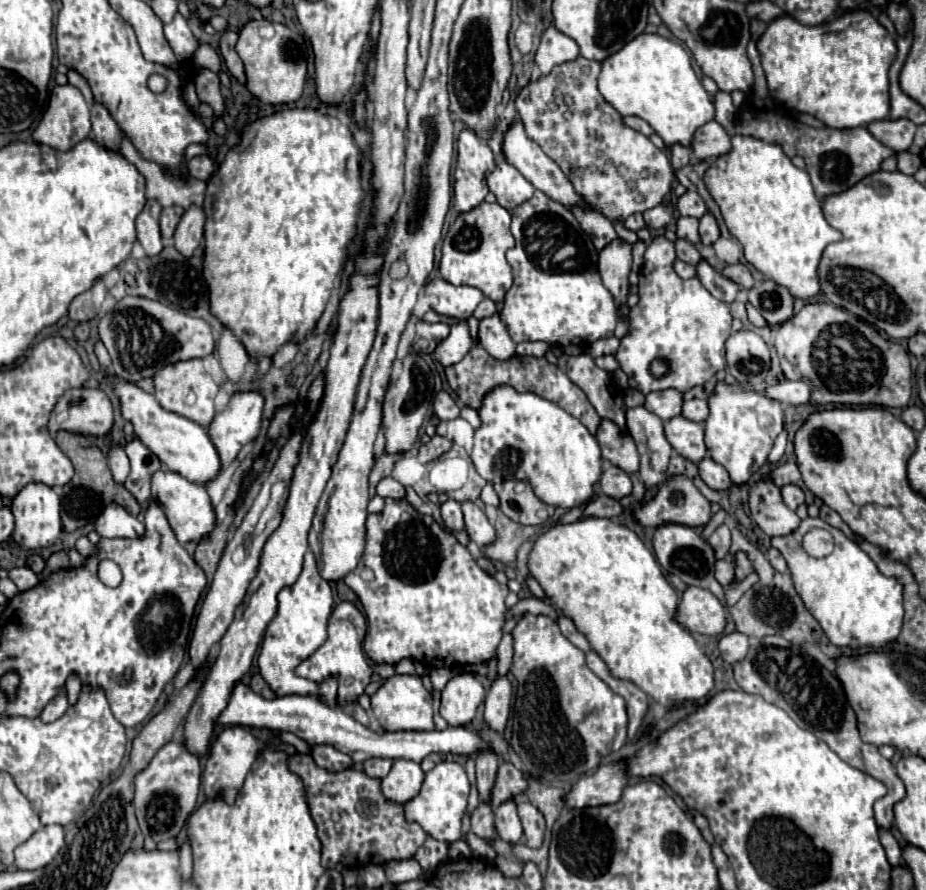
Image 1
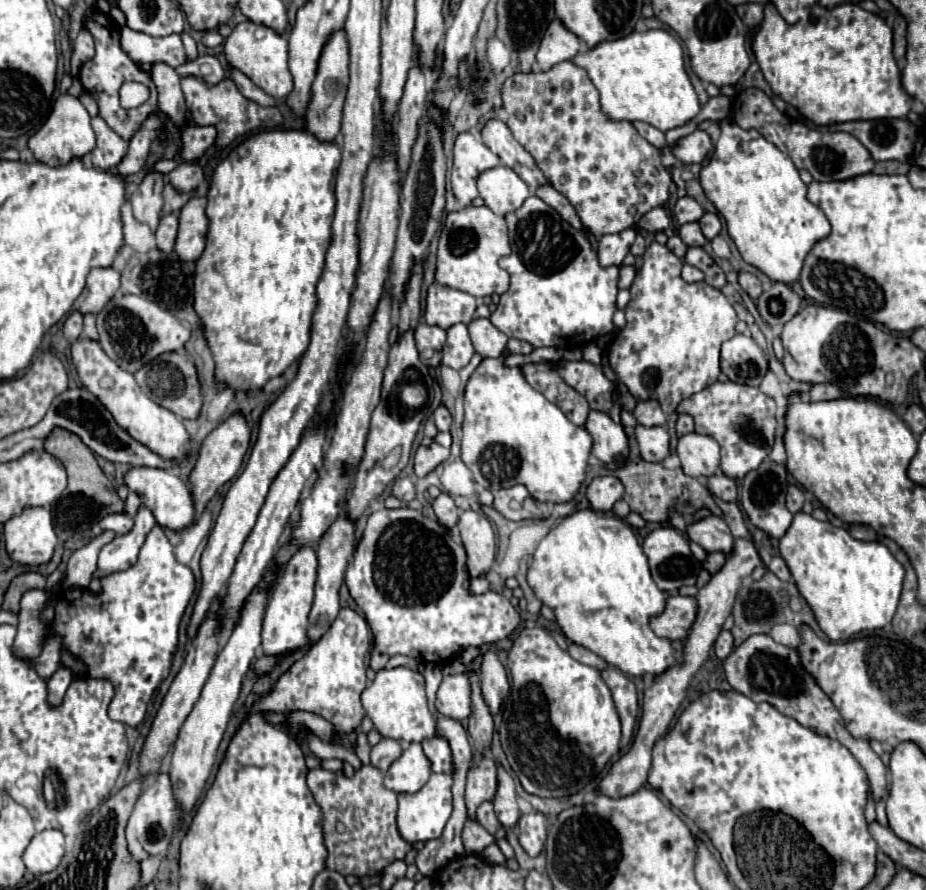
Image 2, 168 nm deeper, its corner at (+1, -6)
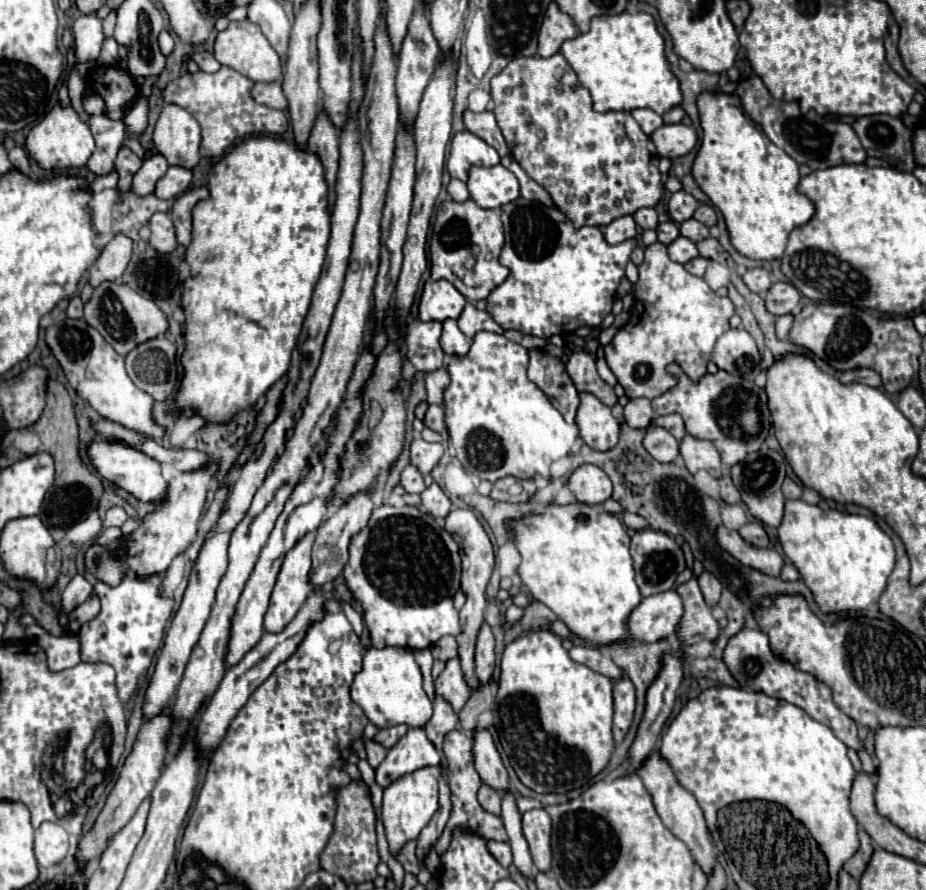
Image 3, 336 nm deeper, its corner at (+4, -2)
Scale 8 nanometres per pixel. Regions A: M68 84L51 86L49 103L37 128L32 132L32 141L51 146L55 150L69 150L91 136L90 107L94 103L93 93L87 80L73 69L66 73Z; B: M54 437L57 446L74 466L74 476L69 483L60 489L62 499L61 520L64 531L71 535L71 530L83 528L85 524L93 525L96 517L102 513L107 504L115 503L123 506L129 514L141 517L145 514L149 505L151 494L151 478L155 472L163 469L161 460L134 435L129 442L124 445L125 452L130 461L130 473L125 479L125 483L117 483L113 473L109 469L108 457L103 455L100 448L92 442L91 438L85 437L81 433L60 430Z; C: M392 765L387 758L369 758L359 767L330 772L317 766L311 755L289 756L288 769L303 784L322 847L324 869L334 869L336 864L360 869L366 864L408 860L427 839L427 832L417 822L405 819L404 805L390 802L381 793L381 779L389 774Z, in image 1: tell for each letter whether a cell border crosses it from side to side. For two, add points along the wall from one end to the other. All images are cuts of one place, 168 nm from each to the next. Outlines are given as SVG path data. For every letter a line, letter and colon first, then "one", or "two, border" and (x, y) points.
A: two, border (68, 84), (74, 85), (90, 106)
B: two, border (124, 484), (124, 487), (137, 500), (144, 512)
C: two, border (358, 767), (370, 777), (380, 779)

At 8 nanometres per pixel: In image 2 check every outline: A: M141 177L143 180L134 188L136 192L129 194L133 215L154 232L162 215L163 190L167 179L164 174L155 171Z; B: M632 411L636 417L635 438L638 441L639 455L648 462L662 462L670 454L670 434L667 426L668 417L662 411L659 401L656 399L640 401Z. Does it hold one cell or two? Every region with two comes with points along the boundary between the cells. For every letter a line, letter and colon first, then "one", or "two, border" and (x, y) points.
A: one
B: two, border (637, 425), (651, 426), (665, 426)

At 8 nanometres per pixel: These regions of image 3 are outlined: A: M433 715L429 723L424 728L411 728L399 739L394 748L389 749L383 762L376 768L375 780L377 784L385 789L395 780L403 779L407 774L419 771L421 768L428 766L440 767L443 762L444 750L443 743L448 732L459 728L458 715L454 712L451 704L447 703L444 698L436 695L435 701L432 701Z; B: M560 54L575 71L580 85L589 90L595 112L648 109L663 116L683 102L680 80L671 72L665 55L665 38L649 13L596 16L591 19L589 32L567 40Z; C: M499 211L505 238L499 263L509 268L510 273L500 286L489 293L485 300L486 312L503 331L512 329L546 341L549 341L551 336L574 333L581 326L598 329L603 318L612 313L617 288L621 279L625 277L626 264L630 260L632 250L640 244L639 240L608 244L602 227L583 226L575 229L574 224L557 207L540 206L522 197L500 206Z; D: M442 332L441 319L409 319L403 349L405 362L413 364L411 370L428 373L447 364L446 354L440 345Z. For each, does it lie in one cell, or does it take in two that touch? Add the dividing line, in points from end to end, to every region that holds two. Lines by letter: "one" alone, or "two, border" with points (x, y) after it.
A: two, border (423, 728), (427, 739), (442, 757)
B: one
C: one
D: one

